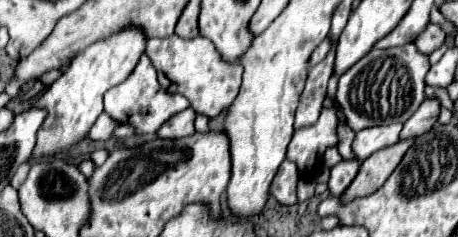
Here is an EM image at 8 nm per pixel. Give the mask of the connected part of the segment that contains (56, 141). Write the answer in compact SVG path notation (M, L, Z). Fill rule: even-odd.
M124 29L122 33L98 41L84 49L78 57L72 59L70 67L56 79L40 97L34 99L34 109L44 109L46 121L38 129L38 141L34 147L34 159L40 161L42 157L54 157L60 151L72 149L76 143L88 137L90 127L96 123L98 115L104 111L102 97L108 89L122 83L130 71L136 67L140 55L144 53L146 35L138 29Z

